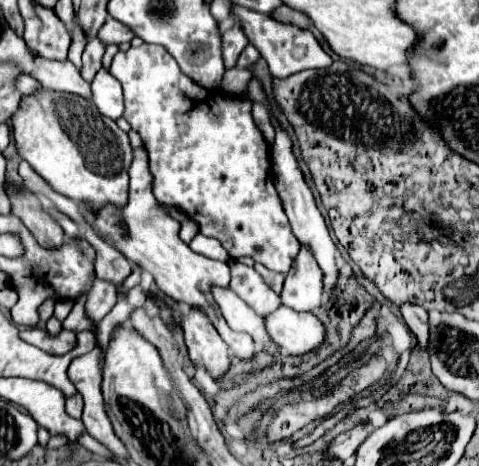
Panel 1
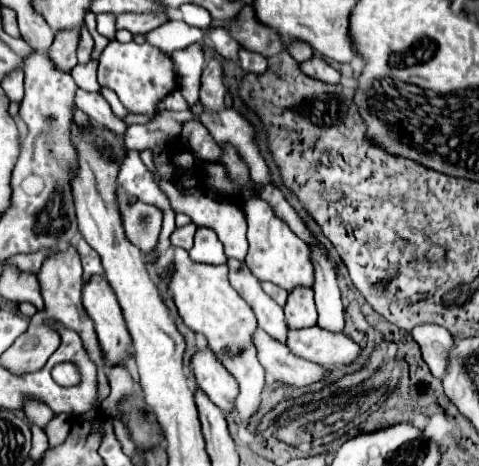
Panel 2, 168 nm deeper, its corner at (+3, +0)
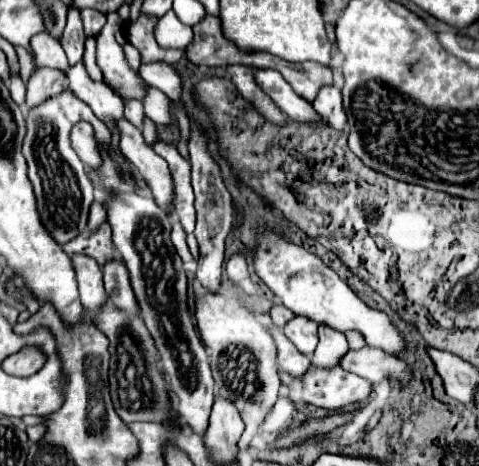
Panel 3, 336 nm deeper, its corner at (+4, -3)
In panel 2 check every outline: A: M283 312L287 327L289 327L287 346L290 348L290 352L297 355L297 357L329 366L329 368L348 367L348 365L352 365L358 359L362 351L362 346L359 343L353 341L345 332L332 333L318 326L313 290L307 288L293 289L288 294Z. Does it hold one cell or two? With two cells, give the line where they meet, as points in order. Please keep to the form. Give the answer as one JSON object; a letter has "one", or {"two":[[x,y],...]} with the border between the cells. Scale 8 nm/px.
{"A":{"two":[[317,324],[303,328],[289,330]]}}

